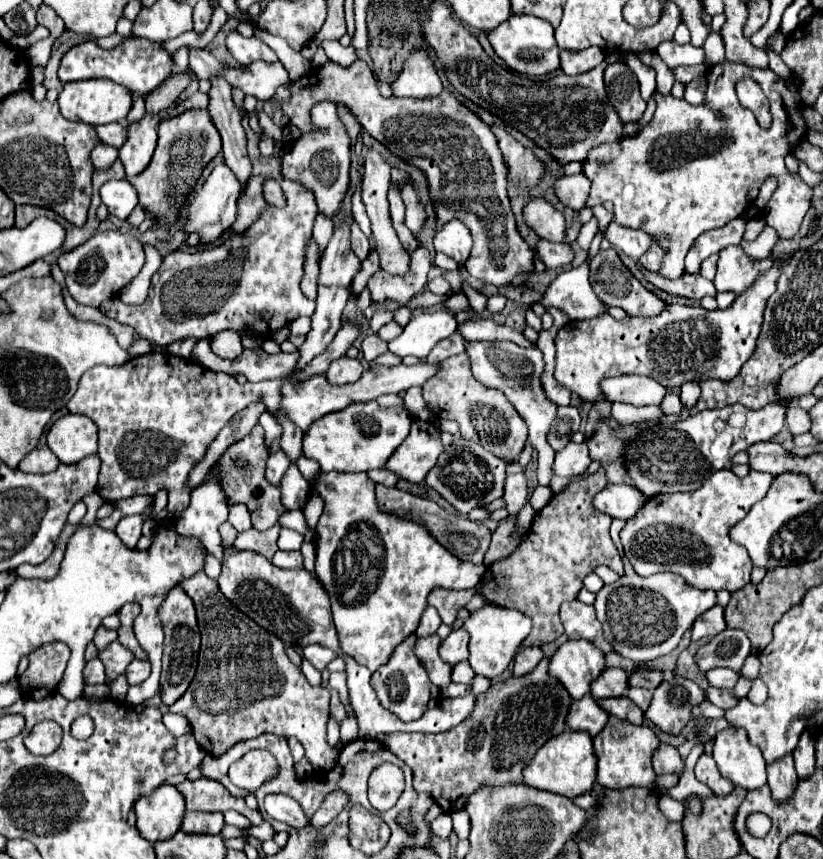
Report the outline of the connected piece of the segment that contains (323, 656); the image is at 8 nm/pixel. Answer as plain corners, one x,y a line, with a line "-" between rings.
311,644
311,646
303,648
303,658
321,672
335,658
335,652
329,648
321,648
319,644

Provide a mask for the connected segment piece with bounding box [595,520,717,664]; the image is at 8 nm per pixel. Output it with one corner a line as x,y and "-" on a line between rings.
623,520
611,522
611,540
622,555
625,566
625,576
621,576
617,582
603,586
597,592
595,610
597,618
603,626
605,640
613,646
617,654
623,658
629,658
637,664
651,662
659,656
669,654
677,648
681,636
685,630
691,628
693,620
717,604
717,594
713,590
699,590
689,588
681,576
673,576
671,572
665,574
653,574
649,578
641,578
633,572
631,564
623,553
623,546
619,542
619,532
623,530

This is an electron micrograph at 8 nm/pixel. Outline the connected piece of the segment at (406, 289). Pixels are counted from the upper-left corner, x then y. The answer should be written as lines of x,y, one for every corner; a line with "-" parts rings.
417,248
411,254
411,270
407,276
391,276
385,270
379,270
367,286
371,288
371,296
375,300
389,300
399,306
409,306
409,302
425,290
429,268
431,258
427,248

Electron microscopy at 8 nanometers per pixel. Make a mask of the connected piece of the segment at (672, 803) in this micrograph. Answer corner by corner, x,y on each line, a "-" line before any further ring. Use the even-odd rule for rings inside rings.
661,796
659,808
667,816
667,820
671,820
671,822
681,822
685,818
685,806
683,806
683,802
677,802
677,800
669,798
669,796

